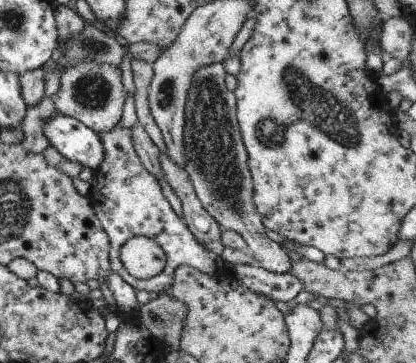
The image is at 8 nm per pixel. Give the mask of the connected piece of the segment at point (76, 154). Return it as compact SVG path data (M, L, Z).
M57 113L43 123L49 146L65 159L95 169L103 159L99 136L77 119Z

